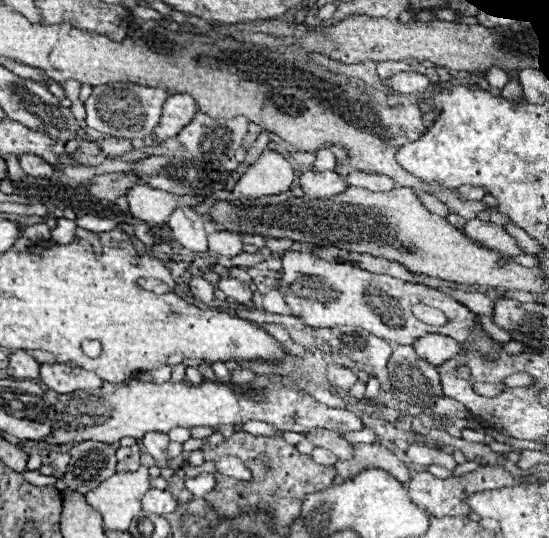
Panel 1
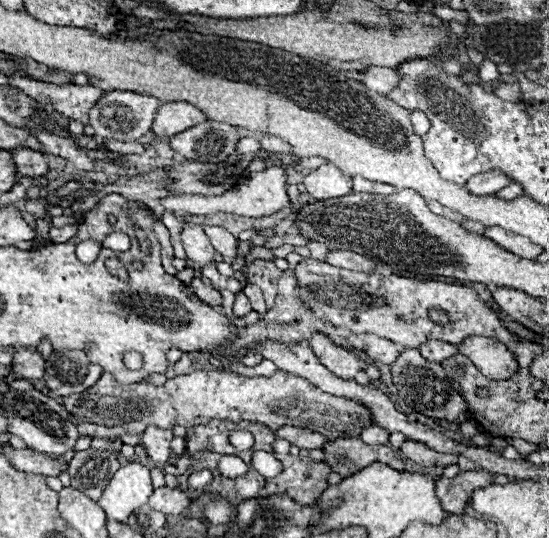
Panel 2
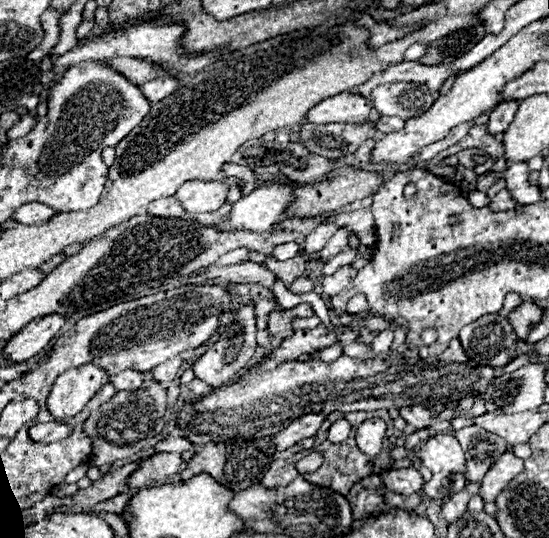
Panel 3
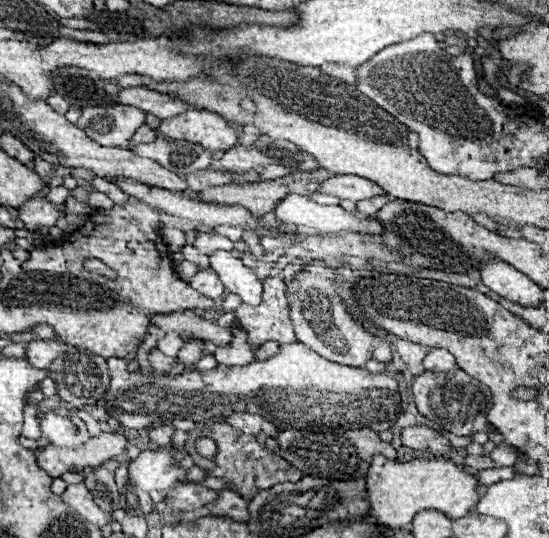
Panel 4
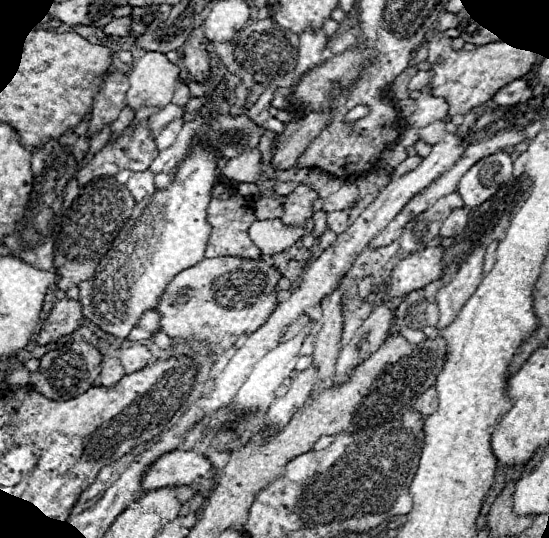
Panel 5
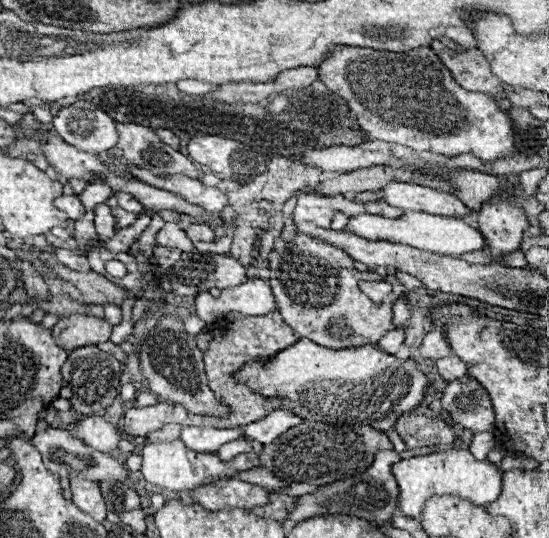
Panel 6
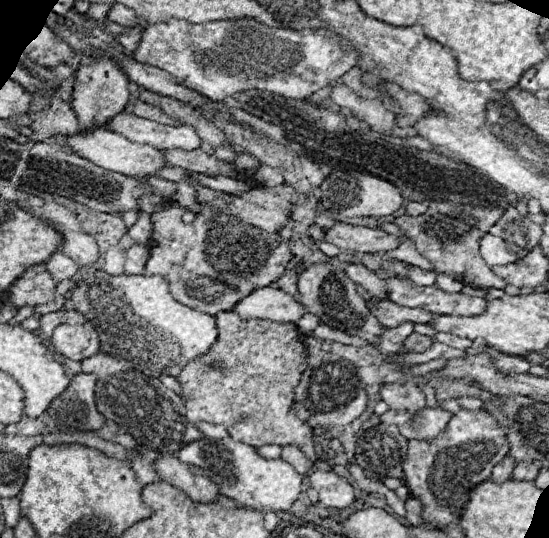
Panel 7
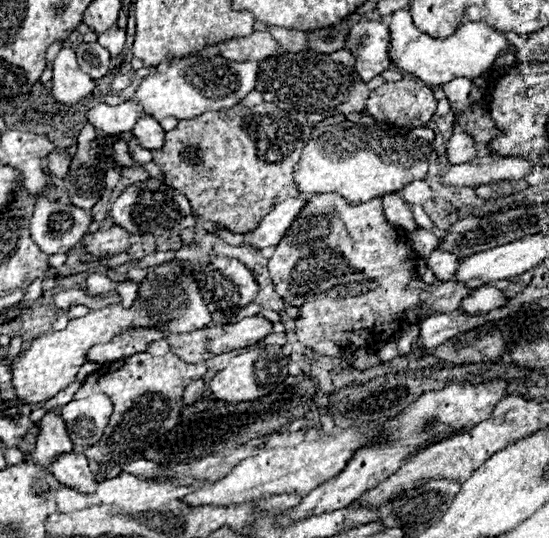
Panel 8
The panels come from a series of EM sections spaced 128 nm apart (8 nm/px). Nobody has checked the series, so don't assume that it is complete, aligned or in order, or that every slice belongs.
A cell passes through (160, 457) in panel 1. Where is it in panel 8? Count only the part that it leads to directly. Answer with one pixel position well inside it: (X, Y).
(150, 135)

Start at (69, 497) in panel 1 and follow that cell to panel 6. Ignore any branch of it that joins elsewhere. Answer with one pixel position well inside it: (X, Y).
(86, 495)

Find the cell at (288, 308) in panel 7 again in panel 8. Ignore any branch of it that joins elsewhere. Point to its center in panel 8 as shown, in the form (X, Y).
(278, 220)

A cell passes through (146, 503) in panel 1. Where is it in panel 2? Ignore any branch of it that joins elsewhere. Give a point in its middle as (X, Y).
(169, 500)

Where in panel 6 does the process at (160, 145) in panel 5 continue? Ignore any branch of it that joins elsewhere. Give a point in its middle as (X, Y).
(266, 431)

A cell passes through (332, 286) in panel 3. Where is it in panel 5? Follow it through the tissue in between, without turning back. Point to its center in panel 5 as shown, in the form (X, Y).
(297, 206)

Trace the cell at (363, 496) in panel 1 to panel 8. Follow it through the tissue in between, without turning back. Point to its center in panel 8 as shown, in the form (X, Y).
(470, 52)

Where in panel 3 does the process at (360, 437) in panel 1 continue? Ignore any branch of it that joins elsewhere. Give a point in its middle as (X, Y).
(178, 445)

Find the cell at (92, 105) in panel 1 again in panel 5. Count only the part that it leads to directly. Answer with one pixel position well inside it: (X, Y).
(488, 175)

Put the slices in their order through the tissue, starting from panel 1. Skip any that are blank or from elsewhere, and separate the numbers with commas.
1, 2, 3, 4, 5, 6, 7, 8

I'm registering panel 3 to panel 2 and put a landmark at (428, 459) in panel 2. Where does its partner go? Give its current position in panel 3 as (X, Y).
(153, 481)

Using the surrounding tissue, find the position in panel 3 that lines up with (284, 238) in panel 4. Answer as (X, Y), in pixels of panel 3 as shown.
(259, 240)

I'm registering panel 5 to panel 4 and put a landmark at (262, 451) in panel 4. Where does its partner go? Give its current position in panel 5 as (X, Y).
(120, 172)

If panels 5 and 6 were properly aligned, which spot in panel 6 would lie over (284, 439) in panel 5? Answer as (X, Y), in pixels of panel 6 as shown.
(420, 180)

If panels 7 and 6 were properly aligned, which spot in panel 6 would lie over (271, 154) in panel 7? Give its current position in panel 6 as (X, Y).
(332, 169)

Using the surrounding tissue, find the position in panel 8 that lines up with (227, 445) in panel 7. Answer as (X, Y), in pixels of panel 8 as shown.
(212, 98)

